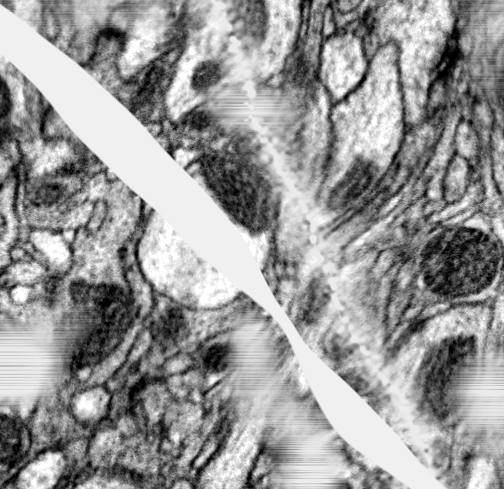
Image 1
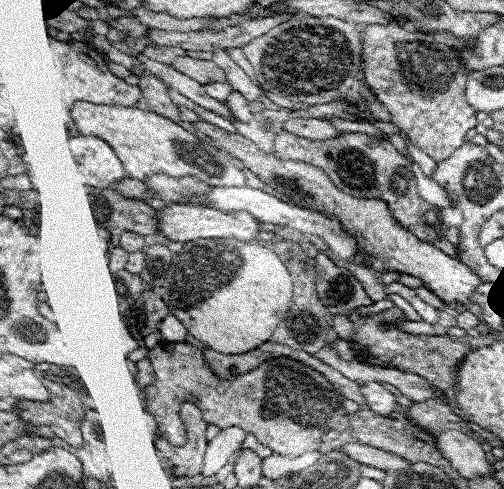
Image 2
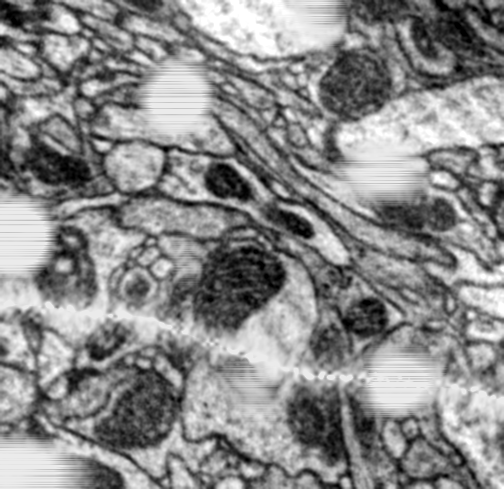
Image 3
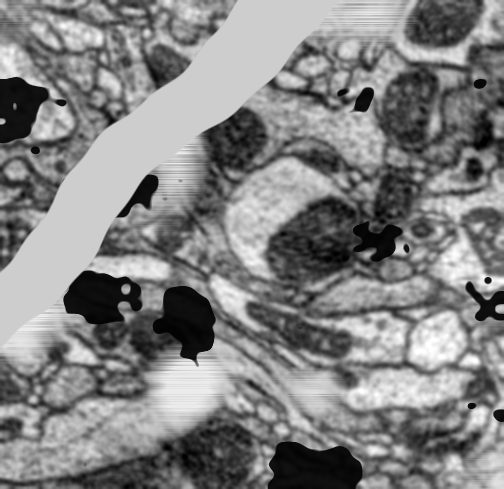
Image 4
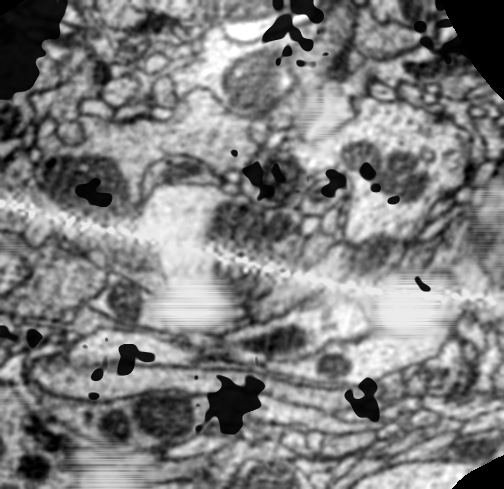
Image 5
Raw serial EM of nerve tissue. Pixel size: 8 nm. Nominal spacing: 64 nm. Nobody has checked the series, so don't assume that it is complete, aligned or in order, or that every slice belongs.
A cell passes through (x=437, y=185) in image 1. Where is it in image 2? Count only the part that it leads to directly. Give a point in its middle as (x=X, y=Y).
(x=219, y=92)

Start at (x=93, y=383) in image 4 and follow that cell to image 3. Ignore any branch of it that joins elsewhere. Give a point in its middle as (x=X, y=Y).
(x=487, y=168)

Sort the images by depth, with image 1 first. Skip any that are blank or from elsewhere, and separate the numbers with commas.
1, 2, 5, 4, 3

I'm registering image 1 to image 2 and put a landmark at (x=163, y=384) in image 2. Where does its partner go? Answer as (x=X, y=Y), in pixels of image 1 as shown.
(x=108, y=186)

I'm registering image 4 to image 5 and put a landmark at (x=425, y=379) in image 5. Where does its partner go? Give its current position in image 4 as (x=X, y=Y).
(x=412, y=428)

